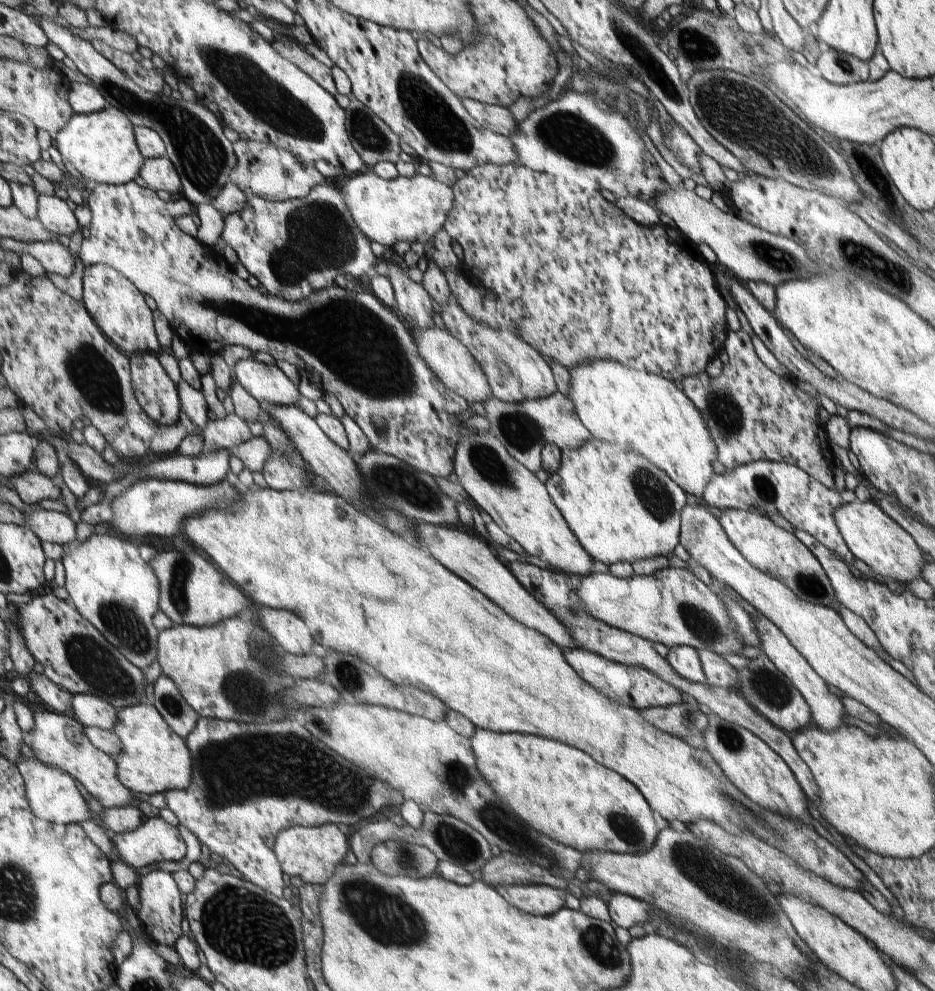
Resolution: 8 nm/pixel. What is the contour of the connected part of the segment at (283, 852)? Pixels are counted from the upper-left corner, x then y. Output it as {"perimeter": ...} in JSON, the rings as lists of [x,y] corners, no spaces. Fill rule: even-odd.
{"perimeter":[[[323,824],[323,826],[315,826],[315,828],[293,826],[293,828],[277,832],[277,838],[273,842],[273,854],[277,856],[281,870],[289,878],[297,876],[303,884],[311,882],[317,886],[321,886],[331,876],[331,872],[343,862],[341,858],[345,852],[347,852],[347,840],[337,830],[335,824]]]}

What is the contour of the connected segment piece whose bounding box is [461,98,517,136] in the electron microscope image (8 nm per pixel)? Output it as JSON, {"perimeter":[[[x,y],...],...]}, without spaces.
{"perimeter":[[[465,98],[461,100],[461,104],[465,106],[467,114],[475,118],[475,122],[479,122],[483,128],[495,134],[511,136],[517,130],[517,120],[503,106],[491,106],[491,104],[483,104],[477,100],[465,100]]]}

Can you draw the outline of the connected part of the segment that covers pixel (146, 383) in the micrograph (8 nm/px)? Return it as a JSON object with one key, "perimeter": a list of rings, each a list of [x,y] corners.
{"perimeter":[[[141,352],[141,354],[131,354],[129,356],[129,368],[133,370],[133,394],[137,398],[137,402],[141,404],[141,408],[145,410],[145,414],[159,424],[161,428],[167,426],[175,426],[179,422],[179,414],[181,414],[181,404],[179,404],[179,392],[177,392],[177,384],[173,384],[167,374],[163,372],[163,368],[157,362],[157,354],[149,354],[149,352]]]}

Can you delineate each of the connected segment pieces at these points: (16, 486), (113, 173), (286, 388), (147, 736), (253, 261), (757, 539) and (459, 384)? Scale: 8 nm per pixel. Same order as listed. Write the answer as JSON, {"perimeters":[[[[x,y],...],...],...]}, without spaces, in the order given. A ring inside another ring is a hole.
{"perimeters":[[[[31,470],[31,472],[25,472],[17,478],[13,478],[9,482],[9,486],[13,490],[17,490],[17,496],[23,500],[25,506],[31,506],[31,504],[39,504],[39,500],[45,500],[45,498],[61,500],[59,488],[51,480],[53,478],[39,474],[37,470]]],[[[103,108],[93,114],[73,114],[69,124],[57,132],[55,148],[61,154],[63,166],[71,164],[81,178],[107,186],[133,182],[133,178],[139,176],[137,172],[141,172],[141,164],[145,162],[133,136],[133,124],[115,108]]],[[[235,360],[233,364],[233,380],[247,390],[261,406],[295,406],[301,394],[287,380],[287,376],[277,368],[257,360]]],[[[145,702],[127,706],[117,710],[115,714],[115,726],[113,730],[115,736],[121,742],[121,752],[113,758],[117,764],[117,780],[131,790],[131,794],[155,794],[155,792],[169,792],[169,790],[185,790],[189,786],[189,780],[193,780],[193,760],[191,752],[181,736],[177,736],[169,724],[165,724],[165,718],[157,712],[155,706],[147,706]]],[[[331,182],[313,188],[301,200],[285,200],[285,202],[269,202],[259,196],[249,196],[245,206],[239,212],[223,216],[223,232],[221,238],[225,244],[233,248],[243,268],[259,280],[259,284],[271,294],[281,296],[287,302],[301,302],[309,298],[313,292],[321,292],[327,286],[333,286],[333,278],[337,274],[351,274],[359,280],[361,274],[375,262],[369,250],[369,238],[355,226],[349,210],[337,194]]],[[[725,508],[721,510],[721,516],[717,520],[725,536],[729,538],[729,542],[739,550],[739,554],[753,568],[757,568],[759,572],[771,574],[775,580],[781,580],[797,598],[805,602],[829,606],[829,608],[837,606],[837,598],[833,594],[833,586],[825,570],[821,568],[817,558],[811,554],[811,550],[805,544],[801,544],[801,540],[795,534],[785,532],[783,528],[775,526],[769,518],[759,516],[757,510],[733,510],[733,508],[727,510]]],[[[433,324],[429,328],[411,328],[411,338],[413,344],[417,344],[417,352],[421,354],[421,358],[425,360],[425,364],[429,366],[429,370],[451,390],[457,392],[461,398],[465,398],[467,402],[479,402],[483,404],[485,400],[491,398],[491,390],[489,384],[481,372],[481,368],[477,366],[475,358],[459,344],[457,338],[453,338],[449,332],[435,328]]]]}

